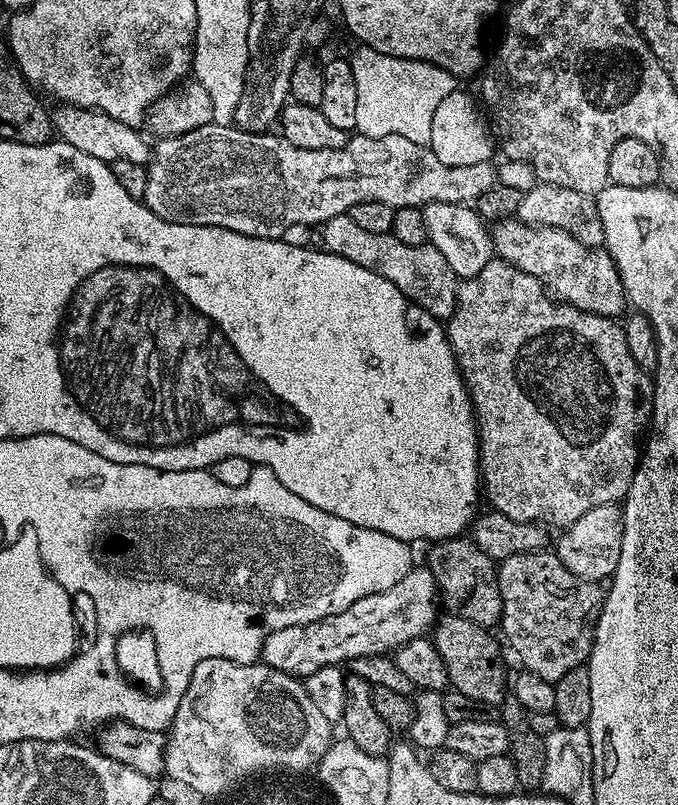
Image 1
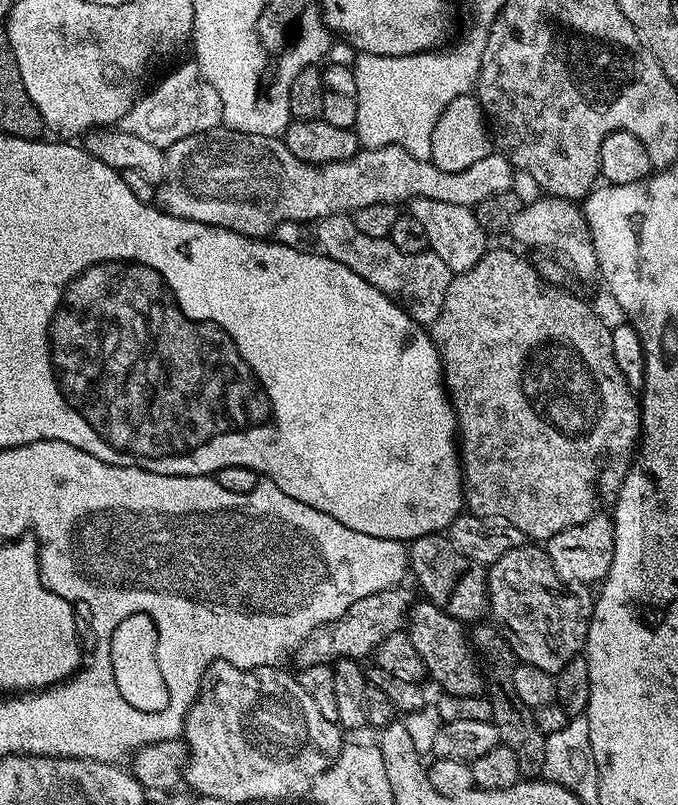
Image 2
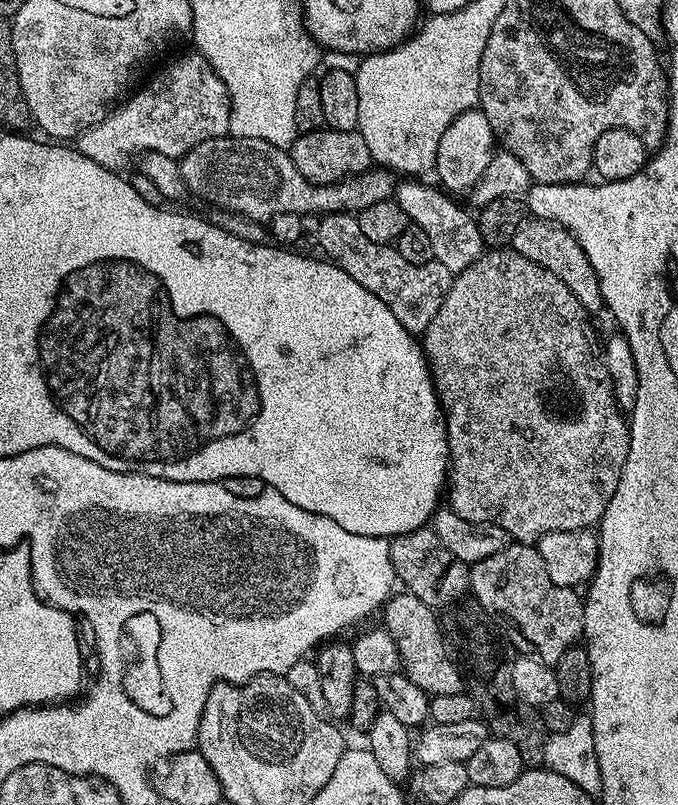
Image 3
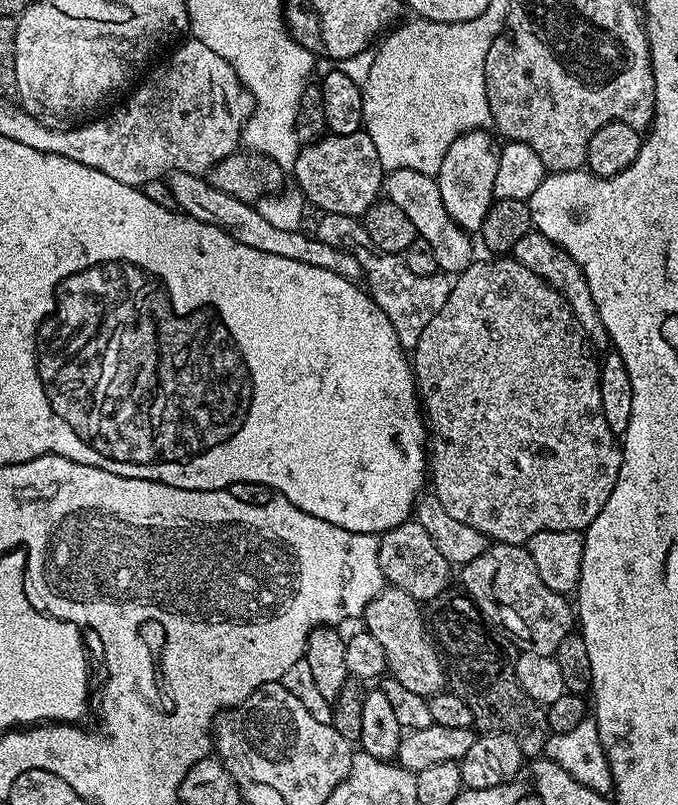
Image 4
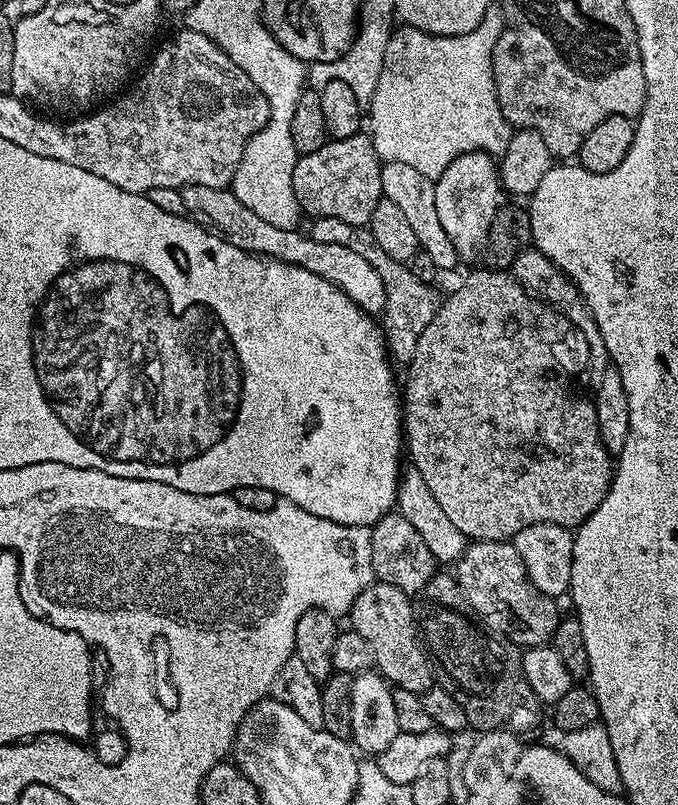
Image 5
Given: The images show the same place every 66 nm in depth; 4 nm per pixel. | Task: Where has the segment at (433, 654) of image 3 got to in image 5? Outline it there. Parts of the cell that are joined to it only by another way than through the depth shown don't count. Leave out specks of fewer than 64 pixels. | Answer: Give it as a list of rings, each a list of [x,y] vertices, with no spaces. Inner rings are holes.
[[[373,582],[358,598],[350,609],[352,616],[351,631],[362,634],[370,642],[370,650],[375,671],[379,672],[392,688],[401,688],[423,694],[433,687],[434,669],[432,661],[418,635],[418,620],[414,615],[414,604],[409,593],[390,586]]]

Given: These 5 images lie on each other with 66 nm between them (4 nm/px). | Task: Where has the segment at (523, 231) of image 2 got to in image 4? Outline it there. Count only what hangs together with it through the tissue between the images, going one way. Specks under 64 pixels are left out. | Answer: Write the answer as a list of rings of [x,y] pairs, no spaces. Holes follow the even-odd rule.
[[[533,230],[527,232],[522,238],[518,238],[518,242],[512,247],[510,256],[511,259],[522,262],[522,266],[526,266],[526,270],[532,270],[534,274],[538,274],[538,278],[542,278],[554,290],[558,290],[558,294],[562,294],[562,298],[570,306],[574,318],[579,322],[587,343],[593,349],[599,350],[599,348],[605,347],[604,349],[607,349],[609,347],[608,331],[602,318],[598,318],[598,306],[594,306],[590,286],[586,282],[578,262],[574,262],[574,258],[570,258],[570,254],[566,254],[557,244],[550,242],[550,238]]]

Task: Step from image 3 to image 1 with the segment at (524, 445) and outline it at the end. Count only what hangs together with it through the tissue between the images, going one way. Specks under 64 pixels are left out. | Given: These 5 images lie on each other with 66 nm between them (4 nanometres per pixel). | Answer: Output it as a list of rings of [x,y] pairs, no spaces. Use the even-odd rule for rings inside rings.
[[[493,258],[486,266],[482,266],[482,270],[478,270],[478,274],[465,276],[459,281],[456,290],[456,309],[454,310],[452,317],[446,321],[446,331],[448,333],[448,341],[452,347],[452,353],[456,359],[456,364],[460,367],[460,377],[464,379],[464,384],[468,387],[468,396],[472,400],[472,412],[476,416],[476,435],[480,438],[478,476],[482,481],[482,492],[483,495],[484,492],[488,495],[488,500],[492,503],[489,505],[491,505],[495,511],[506,514],[506,518],[514,518],[516,522],[534,522],[535,524],[551,526],[553,529],[556,527],[556,530],[564,530],[567,529],[568,525],[578,522],[578,518],[582,518],[582,514],[586,514],[586,510],[594,510],[594,506],[614,504],[623,501],[624,495],[627,494],[634,471],[633,460],[637,455],[638,449],[641,447],[640,435],[642,435],[643,432],[645,435],[646,429],[649,427],[652,418],[652,385],[654,380],[645,369],[641,368],[639,362],[630,354],[630,350],[626,346],[623,327],[621,327],[619,323],[616,323],[617,321],[615,319],[606,316],[596,316],[593,312],[583,312],[582,310],[578,310],[572,304],[557,302],[551,295],[549,295],[544,285],[538,282],[538,278],[534,278],[530,274],[518,270],[514,265],[508,264],[499,258]]]

